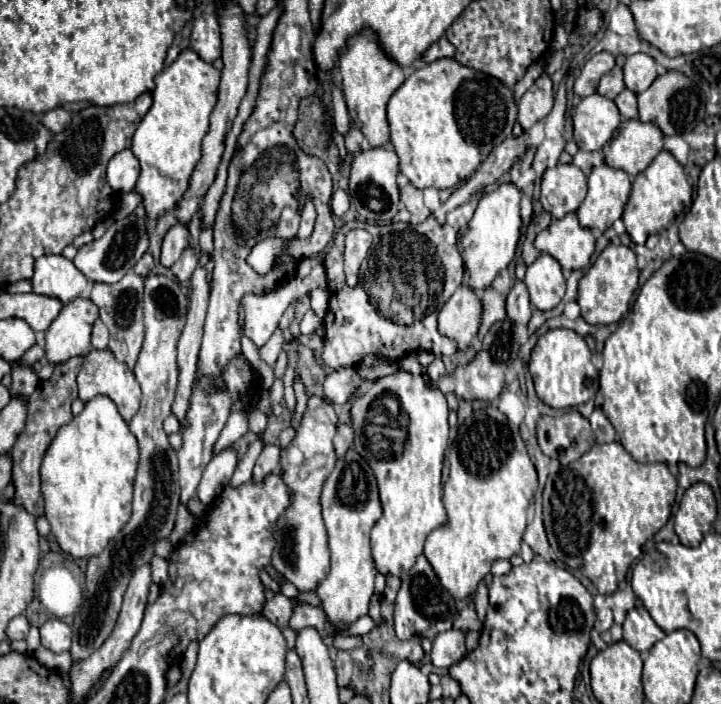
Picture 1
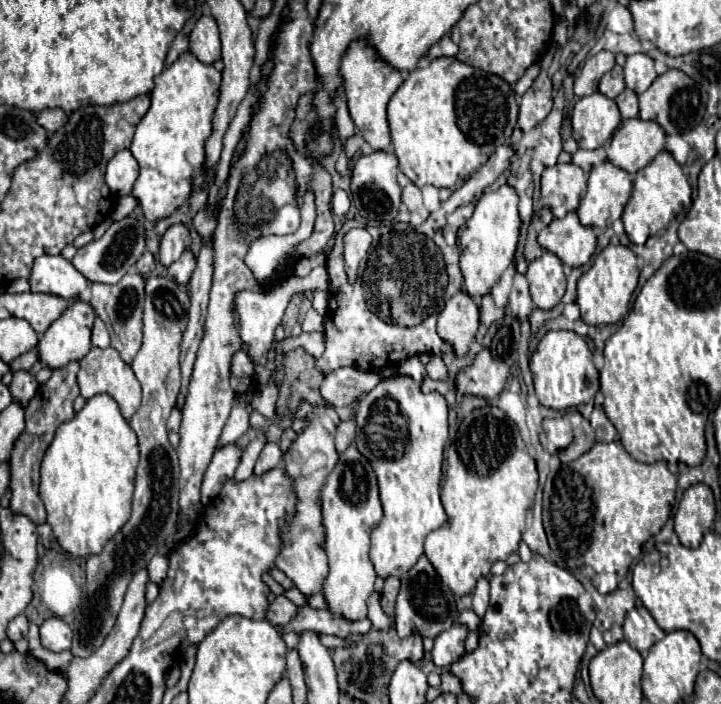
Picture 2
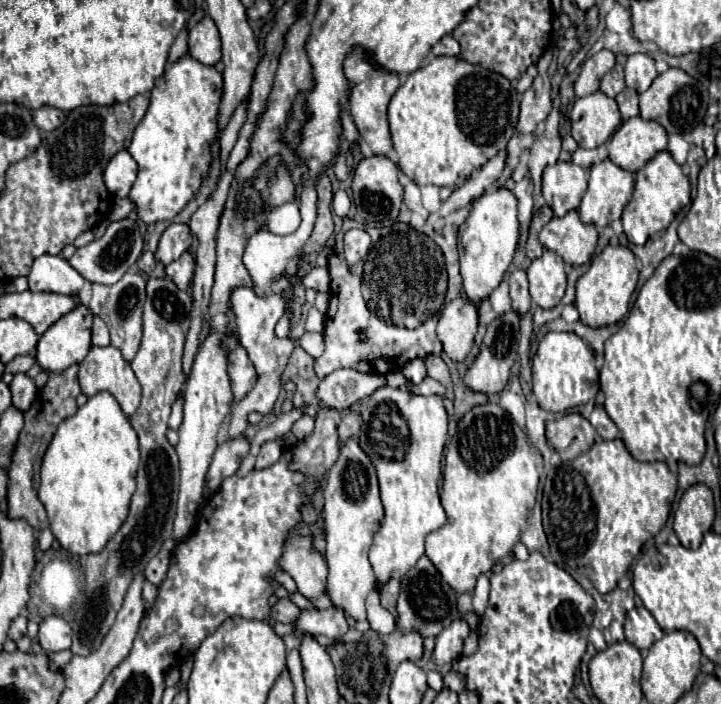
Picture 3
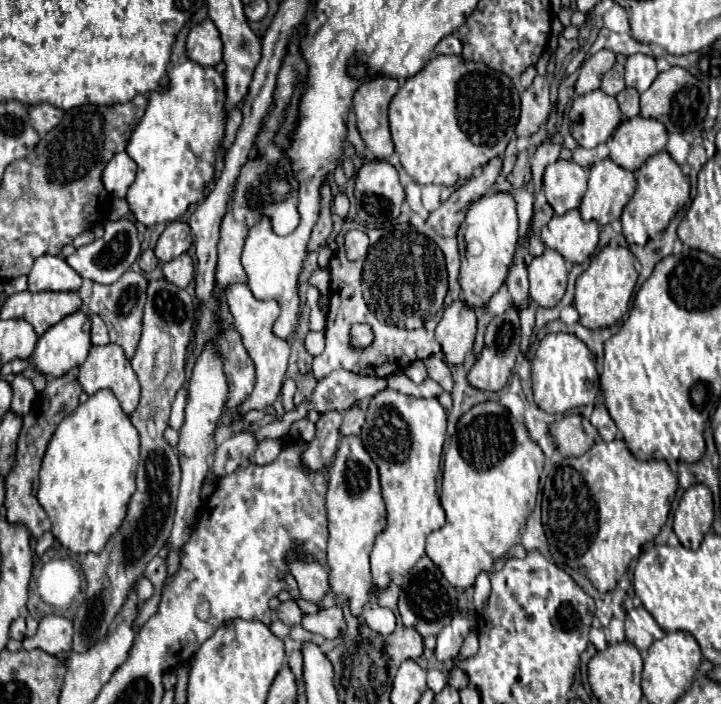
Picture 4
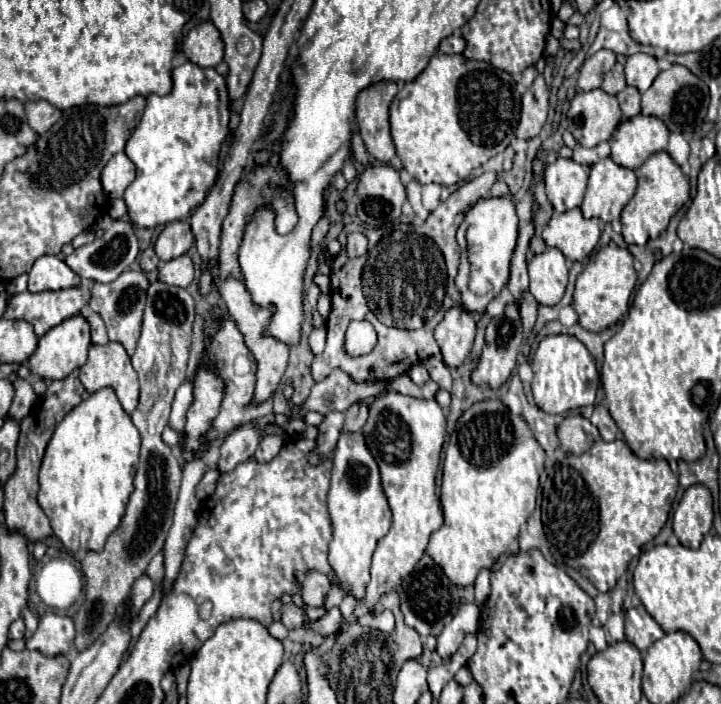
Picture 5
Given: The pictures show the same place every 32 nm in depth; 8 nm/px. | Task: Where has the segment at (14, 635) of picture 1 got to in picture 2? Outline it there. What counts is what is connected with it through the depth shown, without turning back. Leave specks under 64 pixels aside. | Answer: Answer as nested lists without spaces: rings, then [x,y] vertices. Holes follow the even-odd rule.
[[[20,614],[20,616],[16,616],[16,618],[10,622],[10,626],[8,626],[8,638],[10,638],[12,642],[16,642],[16,640],[24,638],[26,634],[28,634],[28,620],[26,620],[24,614]]]

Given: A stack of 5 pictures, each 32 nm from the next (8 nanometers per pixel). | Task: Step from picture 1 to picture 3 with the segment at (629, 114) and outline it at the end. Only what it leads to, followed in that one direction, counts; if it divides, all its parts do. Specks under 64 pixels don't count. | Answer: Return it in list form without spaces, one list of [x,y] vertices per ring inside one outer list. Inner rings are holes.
[[[626,88],[622,90],[618,96],[616,96],[616,102],[618,102],[618,108],[620,108],[620,114],[624,120],[632,118],[632,116],[638,116],[638,92],[632,90],[632,88]]]

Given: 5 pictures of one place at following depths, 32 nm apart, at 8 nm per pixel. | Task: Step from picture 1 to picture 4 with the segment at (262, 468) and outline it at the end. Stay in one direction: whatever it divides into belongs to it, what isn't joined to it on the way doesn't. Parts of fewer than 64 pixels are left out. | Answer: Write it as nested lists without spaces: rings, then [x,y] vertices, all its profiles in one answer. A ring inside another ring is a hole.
[[[266,438],[266,440],[262,440],[258,444],[256,452],[254,452],[254,462],[256,464],[270,464],[272,460],[276,460],[276,456],[282,450],[282,446],[284,446],[284,440],[282,438],[276,438],[276,440]]]

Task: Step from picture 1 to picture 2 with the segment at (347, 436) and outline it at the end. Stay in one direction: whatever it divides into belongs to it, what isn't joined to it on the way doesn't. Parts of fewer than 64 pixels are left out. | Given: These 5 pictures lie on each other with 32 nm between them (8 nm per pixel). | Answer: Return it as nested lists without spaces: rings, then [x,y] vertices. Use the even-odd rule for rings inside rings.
[[[354,416],[348,418],[348,420],[342,420],[338,424],[338,434],[336,434],[336,448],[338,448],[338,452],[342,452],[354,440],[356,430],[358,430],[358,426],[356,426],[356,418]]]

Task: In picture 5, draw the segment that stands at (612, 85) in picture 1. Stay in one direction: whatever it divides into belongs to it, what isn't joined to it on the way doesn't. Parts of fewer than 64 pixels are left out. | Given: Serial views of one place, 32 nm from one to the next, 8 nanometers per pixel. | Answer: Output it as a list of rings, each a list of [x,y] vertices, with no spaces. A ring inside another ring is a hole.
[[[616,64],[606,76],[604,76],[604,82],[602,82],[602,90],[608,92],[608,94],[618,94],[620,90],[626,88],[626,80],[624,80],[624,66],[622,64]]]

